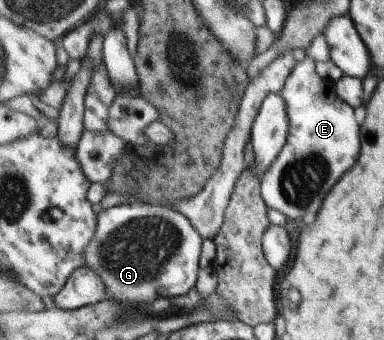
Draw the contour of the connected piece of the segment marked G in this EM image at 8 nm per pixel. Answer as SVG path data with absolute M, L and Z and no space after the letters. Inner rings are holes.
M142 200L104 209L98 216L98 230L95 240L88 247L85 266L94 269L104 279L108 289L106 299L138 306L155 303L160 298L184 296L198 286L205 239L183 212Z

